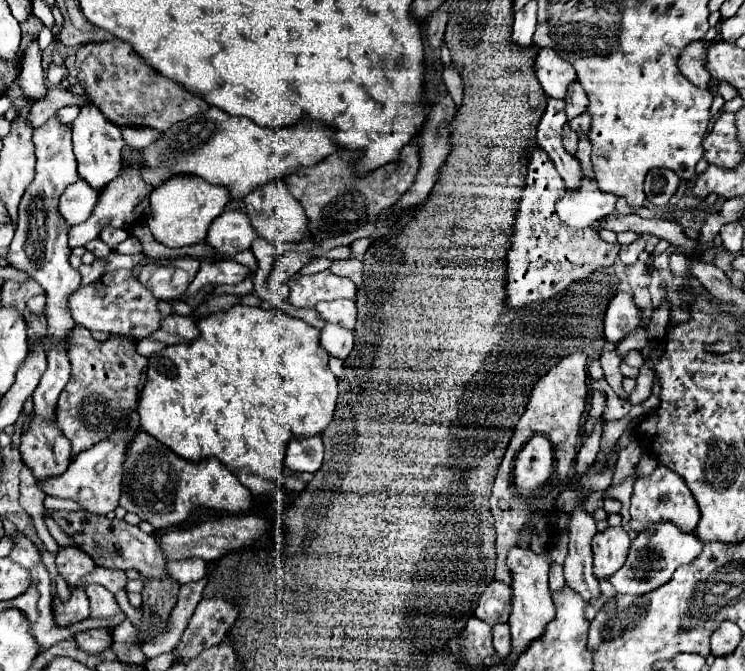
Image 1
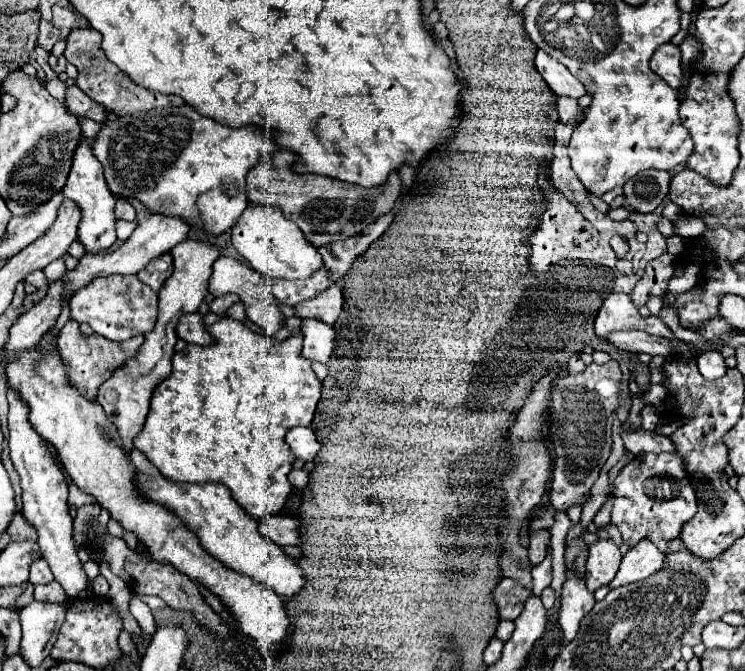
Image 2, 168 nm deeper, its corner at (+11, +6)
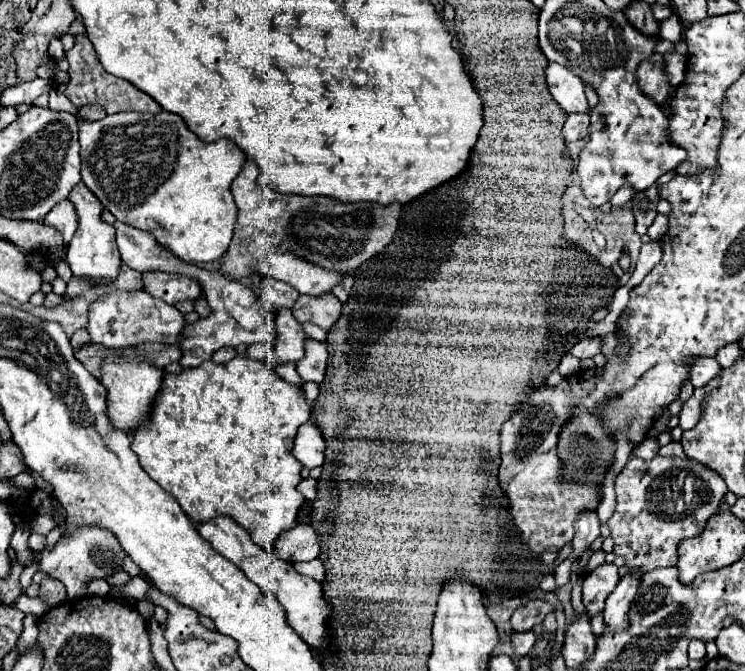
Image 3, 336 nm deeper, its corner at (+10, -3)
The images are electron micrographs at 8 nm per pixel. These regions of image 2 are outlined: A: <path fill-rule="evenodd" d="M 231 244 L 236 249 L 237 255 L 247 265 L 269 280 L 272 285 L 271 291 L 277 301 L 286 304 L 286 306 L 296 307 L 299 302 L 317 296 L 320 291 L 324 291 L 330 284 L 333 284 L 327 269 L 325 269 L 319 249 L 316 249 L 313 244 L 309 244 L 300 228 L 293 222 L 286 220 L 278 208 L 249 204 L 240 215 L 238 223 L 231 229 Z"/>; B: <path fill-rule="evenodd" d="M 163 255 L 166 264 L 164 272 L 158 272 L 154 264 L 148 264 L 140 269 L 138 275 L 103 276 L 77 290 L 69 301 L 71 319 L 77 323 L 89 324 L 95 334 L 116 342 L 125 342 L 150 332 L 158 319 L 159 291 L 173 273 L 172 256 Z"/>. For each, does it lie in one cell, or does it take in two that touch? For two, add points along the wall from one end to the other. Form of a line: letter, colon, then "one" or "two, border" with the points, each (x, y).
A: two, border (324, 267), (322, 266), (309, 277), (271, 277), (268, 279)
B: two, border (136, 276), (147, 284), (158, 293)

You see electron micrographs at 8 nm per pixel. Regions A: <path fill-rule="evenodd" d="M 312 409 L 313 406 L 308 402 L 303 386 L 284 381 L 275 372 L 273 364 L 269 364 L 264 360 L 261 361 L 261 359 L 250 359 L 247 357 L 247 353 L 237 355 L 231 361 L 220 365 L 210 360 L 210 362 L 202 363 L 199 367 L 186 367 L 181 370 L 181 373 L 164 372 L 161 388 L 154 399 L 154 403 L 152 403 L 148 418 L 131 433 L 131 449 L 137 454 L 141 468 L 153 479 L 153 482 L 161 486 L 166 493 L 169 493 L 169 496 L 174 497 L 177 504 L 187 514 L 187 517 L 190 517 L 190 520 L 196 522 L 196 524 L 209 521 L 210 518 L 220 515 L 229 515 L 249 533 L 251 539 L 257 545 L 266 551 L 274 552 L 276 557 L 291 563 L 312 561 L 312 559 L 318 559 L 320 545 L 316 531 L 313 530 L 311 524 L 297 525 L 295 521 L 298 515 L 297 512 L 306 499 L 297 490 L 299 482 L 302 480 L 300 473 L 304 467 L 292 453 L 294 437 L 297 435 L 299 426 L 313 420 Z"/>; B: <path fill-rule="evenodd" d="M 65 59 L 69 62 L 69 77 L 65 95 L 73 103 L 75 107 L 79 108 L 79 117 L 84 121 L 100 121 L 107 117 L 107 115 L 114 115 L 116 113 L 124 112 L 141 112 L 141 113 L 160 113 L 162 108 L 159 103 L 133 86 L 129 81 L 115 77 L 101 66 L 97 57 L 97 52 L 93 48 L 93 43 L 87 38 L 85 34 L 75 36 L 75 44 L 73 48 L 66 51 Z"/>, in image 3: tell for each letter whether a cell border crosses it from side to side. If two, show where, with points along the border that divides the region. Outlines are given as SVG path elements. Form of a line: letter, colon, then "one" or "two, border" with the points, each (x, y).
A: two, border (295, 524), (286, 529), (276, 539), (274, 552)
B: two, border (79, 108), (87, 104), (98, 104), (107, 114)

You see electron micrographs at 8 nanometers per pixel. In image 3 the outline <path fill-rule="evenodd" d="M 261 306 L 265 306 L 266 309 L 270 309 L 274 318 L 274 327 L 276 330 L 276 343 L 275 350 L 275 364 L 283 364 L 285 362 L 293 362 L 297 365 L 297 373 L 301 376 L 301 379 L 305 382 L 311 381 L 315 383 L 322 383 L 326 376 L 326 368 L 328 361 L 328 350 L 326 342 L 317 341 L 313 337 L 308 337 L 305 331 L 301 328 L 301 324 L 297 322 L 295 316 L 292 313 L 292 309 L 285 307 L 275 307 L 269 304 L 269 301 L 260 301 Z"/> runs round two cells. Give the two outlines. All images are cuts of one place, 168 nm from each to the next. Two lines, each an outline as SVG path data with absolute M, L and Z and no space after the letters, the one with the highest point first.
M260 301L261 306L270 309L274 318L274 327L276 330L275 364L293 362L302 360L304 357L304 340L308 337L297 322L292 313L292 309L285 307L275 307L269 304L269 301Z
M307 337L304 340L304 357L297 361L297 373L305 382L311 381L320 384L326 376L327 361L326 342Z

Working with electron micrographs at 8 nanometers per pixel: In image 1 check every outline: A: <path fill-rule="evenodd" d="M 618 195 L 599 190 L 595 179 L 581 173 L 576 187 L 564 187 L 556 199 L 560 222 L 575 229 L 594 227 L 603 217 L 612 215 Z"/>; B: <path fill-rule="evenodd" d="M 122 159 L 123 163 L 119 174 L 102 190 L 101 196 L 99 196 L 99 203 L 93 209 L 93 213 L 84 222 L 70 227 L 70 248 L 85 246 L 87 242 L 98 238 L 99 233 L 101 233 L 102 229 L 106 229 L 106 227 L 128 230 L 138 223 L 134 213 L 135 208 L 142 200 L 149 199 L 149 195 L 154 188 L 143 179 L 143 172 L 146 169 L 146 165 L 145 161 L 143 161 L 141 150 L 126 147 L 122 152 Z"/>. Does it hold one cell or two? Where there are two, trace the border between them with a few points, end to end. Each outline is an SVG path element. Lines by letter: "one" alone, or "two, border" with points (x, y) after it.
A: one
B: one

